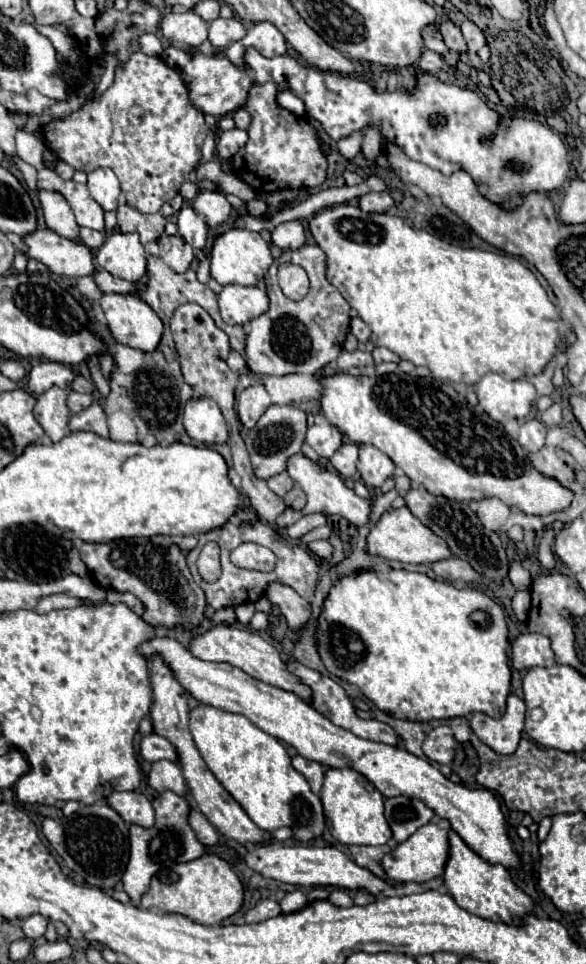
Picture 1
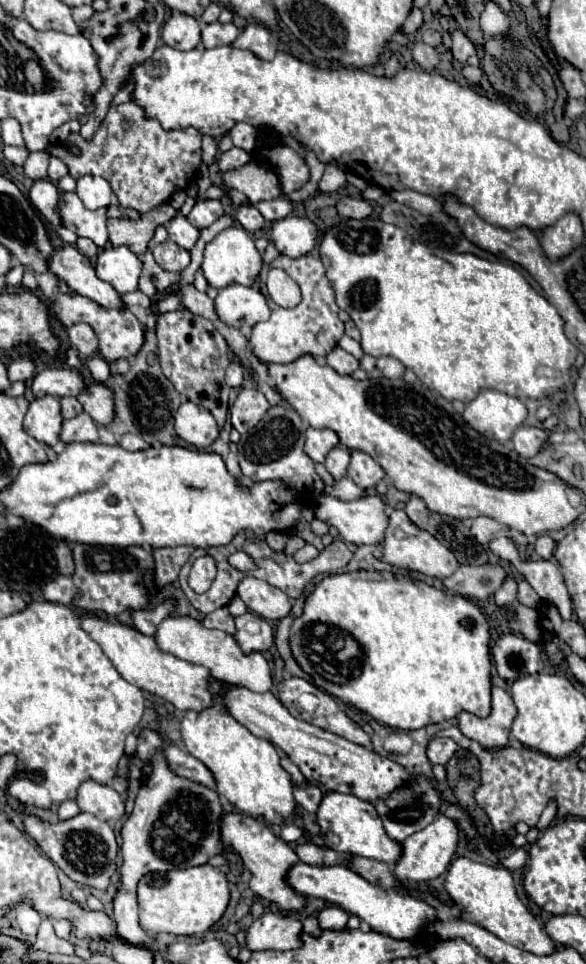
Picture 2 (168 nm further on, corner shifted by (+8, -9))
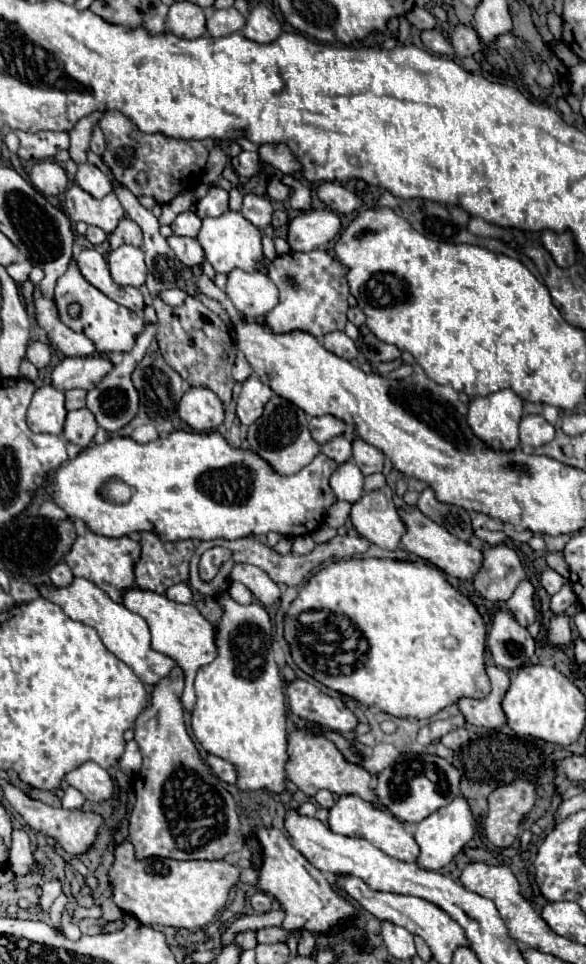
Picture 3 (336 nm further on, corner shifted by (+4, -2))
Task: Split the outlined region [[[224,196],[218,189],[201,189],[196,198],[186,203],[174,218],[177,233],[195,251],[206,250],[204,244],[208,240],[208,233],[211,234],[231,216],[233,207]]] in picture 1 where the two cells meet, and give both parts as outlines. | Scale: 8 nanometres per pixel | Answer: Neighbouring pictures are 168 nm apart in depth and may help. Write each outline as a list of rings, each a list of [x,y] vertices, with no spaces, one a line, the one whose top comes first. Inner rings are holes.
[[[201,189],[196,198],[189,202],[196,215],[209,226],[210,231],[224,224],[231,216],[233,207],[224,196],[218,189]]]
[[[186,203],[180,211],[178,211],[174,222],[177,224],[178,234],[188,242],[195,251],[206,250],[206,240],[208,240],[208,233],[211,234],[209,226],[206,222],[196,215],[192,206]]]

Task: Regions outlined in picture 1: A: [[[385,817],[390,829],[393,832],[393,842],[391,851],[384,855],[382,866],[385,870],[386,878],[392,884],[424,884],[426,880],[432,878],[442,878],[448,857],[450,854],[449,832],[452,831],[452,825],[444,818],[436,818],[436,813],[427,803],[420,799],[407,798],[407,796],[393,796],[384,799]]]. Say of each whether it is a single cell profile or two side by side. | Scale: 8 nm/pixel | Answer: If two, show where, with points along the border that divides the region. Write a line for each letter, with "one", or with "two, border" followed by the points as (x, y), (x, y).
A: two, border (436, 819), (428, 821), (405, 839), (394, 844)

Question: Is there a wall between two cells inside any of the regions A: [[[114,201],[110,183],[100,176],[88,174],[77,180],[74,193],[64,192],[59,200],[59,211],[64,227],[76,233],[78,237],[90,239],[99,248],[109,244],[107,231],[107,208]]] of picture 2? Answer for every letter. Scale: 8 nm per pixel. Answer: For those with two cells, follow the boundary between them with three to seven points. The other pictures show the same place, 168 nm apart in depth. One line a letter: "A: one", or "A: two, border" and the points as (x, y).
A: two, border (75, 191), (86, 207), (91, 209), (106, 208)

